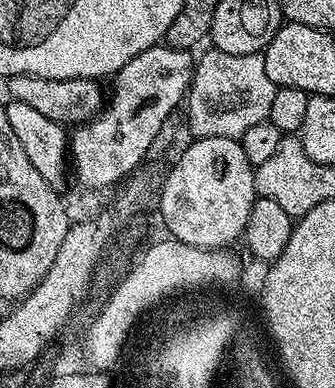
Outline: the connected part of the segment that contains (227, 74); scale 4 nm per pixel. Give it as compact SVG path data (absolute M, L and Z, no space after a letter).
M208 49L201 59L199 56L195 60L192 84L188 86L186 108L189 136L197 139L226 137L239 140L246 129L268 118L276 89L274 81L266 77L263 54L235 55Z

